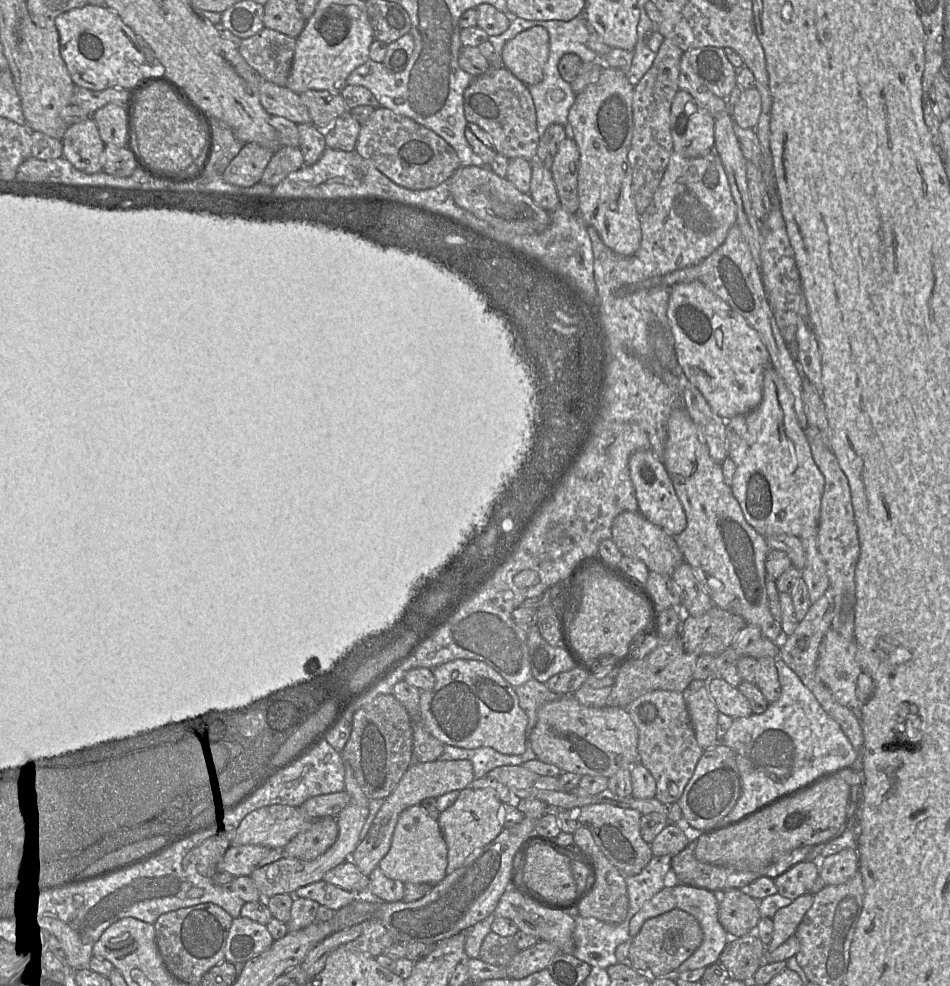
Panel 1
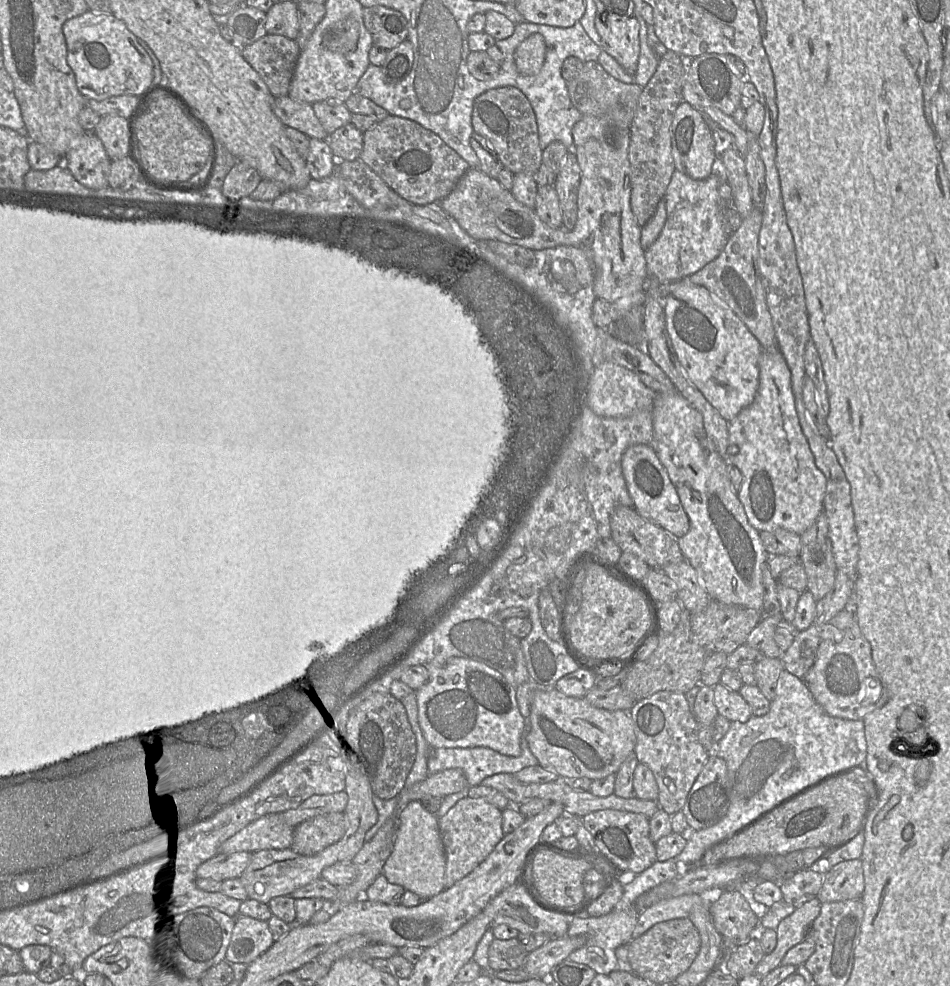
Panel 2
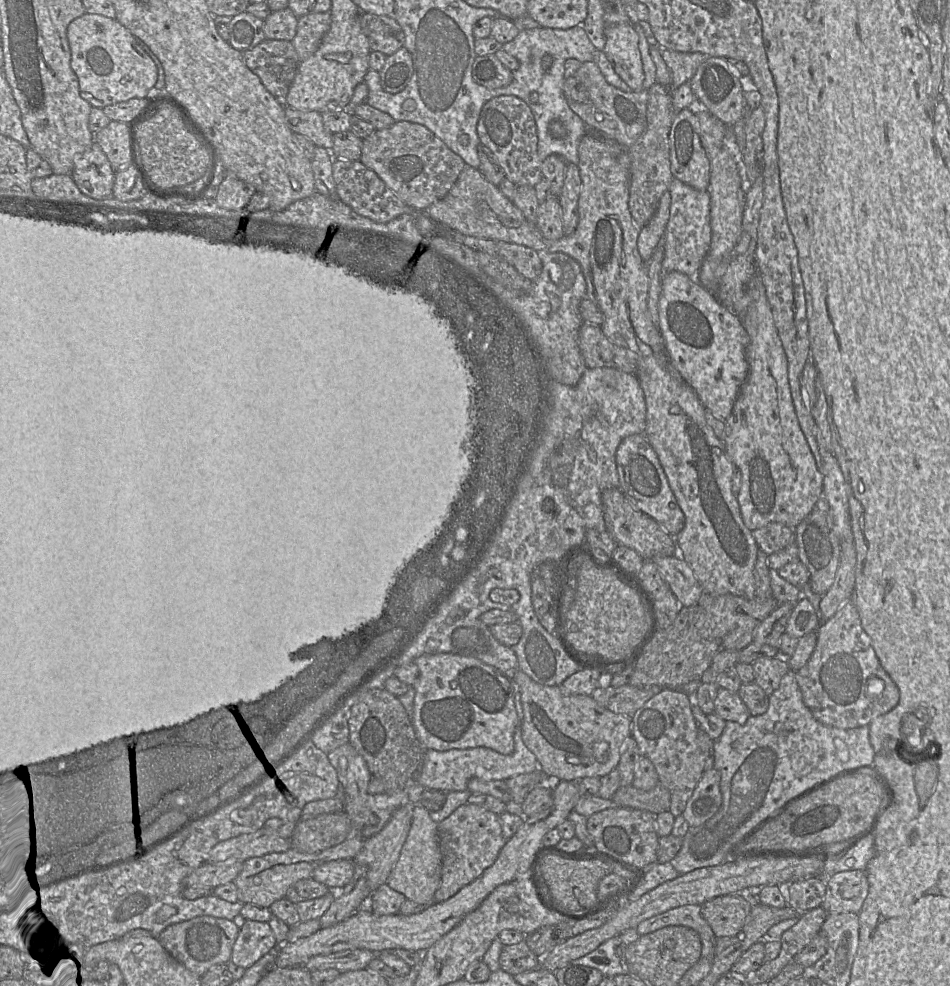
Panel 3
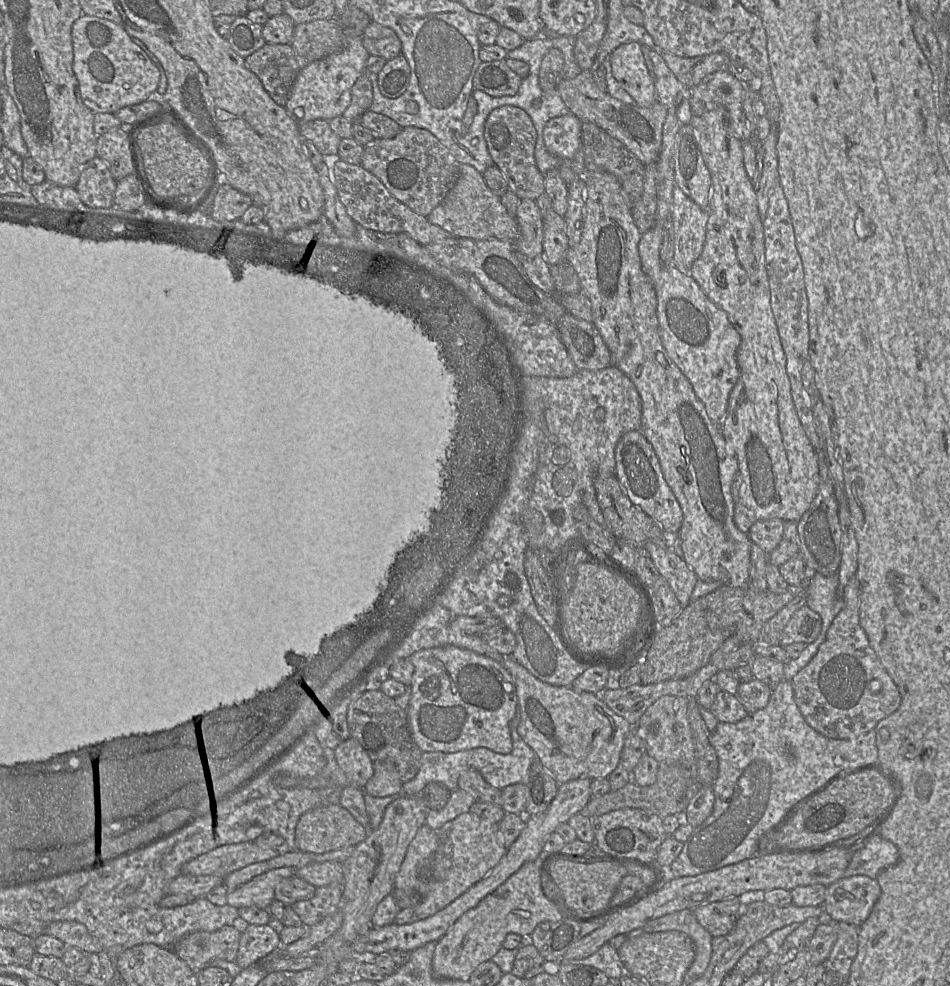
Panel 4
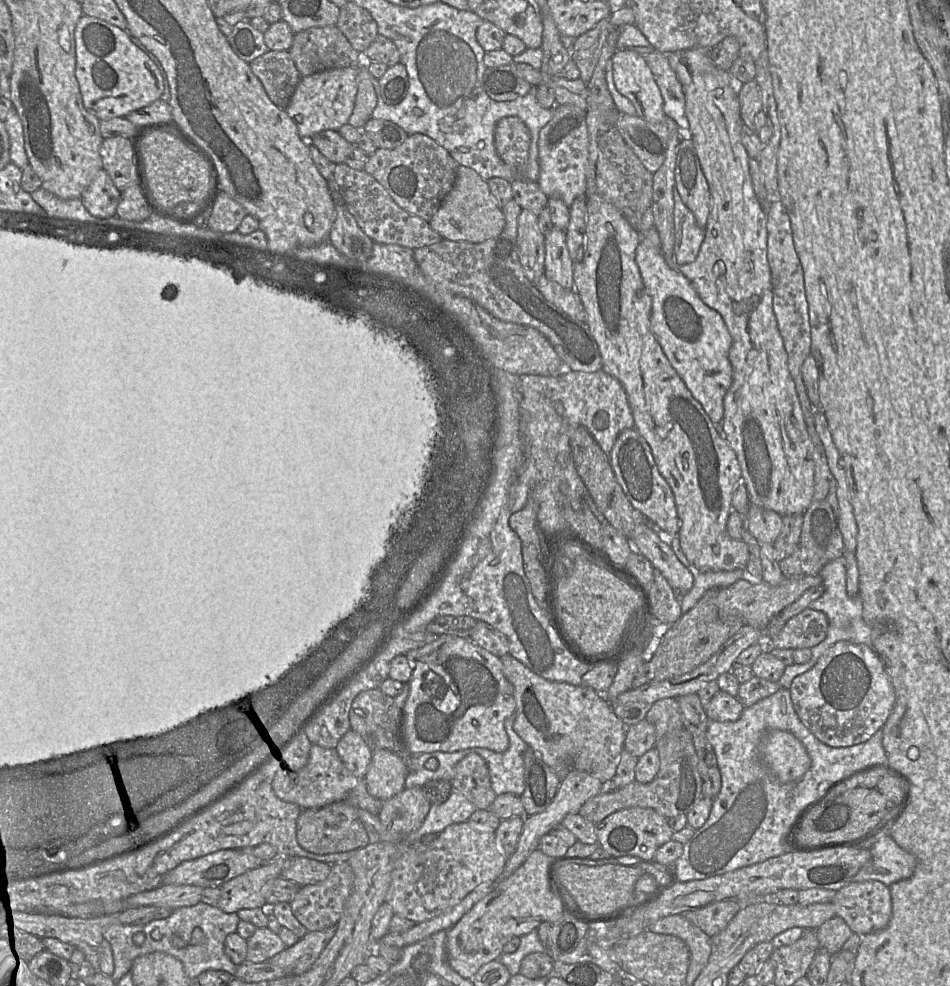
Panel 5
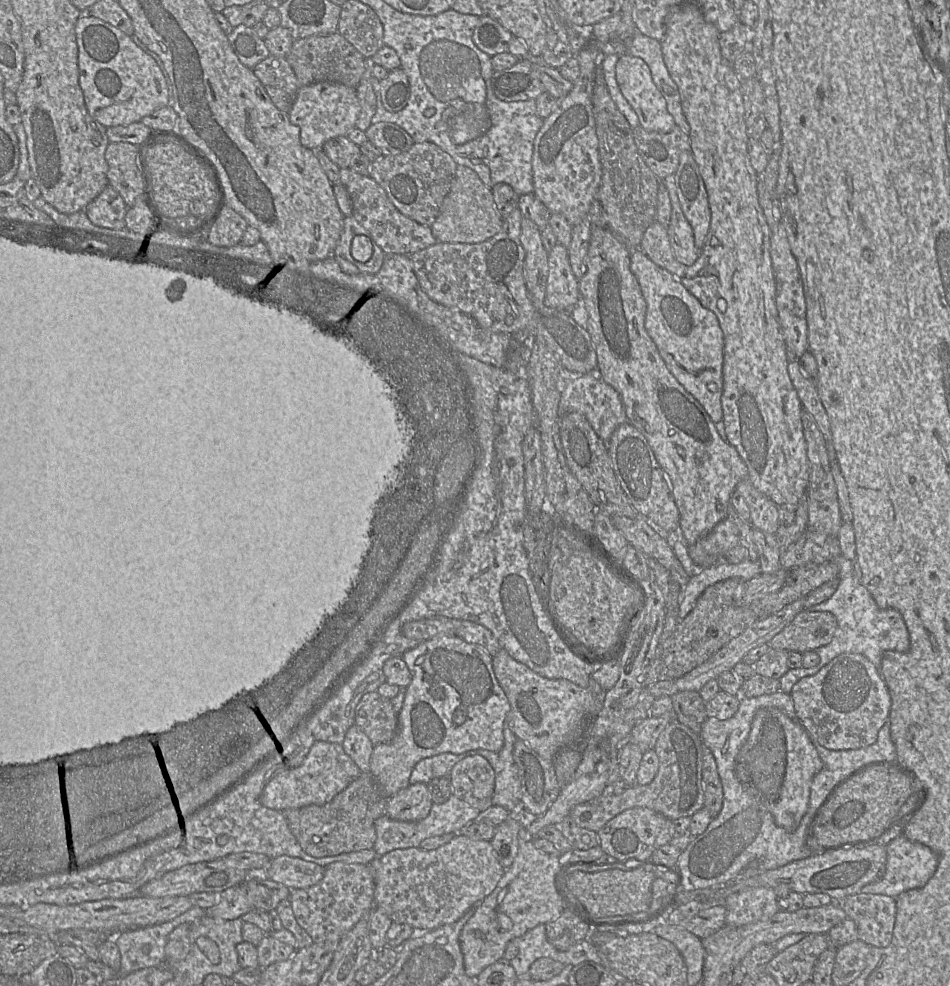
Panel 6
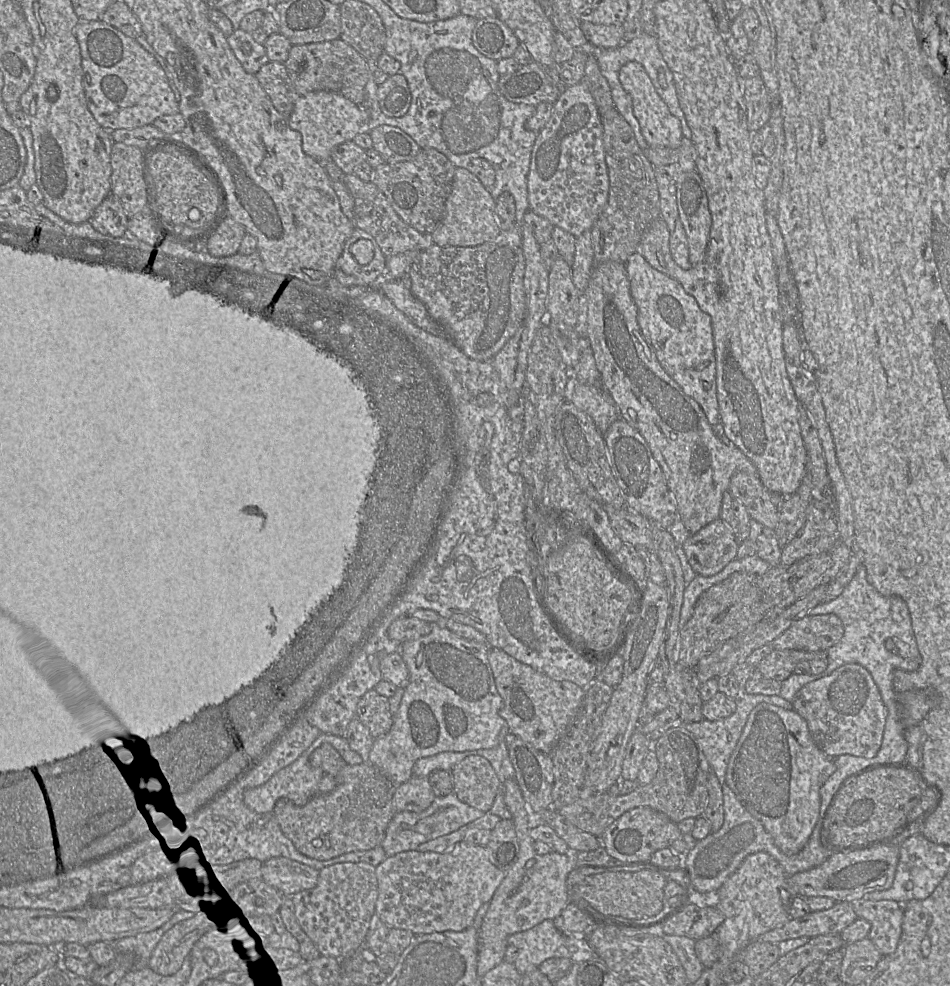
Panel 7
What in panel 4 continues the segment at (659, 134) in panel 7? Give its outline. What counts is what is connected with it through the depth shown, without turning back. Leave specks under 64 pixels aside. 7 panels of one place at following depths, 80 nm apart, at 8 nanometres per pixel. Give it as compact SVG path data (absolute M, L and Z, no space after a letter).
M638 42L622 44L609 54L608 59L611 63L613 77L619 82L622 88L630 94L636 105L649 107L657 101L655 79L650 75L645 64L641 44Z

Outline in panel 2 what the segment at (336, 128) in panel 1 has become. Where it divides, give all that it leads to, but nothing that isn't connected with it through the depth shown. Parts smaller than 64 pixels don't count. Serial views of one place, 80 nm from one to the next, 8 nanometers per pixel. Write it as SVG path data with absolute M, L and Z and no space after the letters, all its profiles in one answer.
M349 123L329 134L325 141L336 160L352 161L360 157L363 133Z

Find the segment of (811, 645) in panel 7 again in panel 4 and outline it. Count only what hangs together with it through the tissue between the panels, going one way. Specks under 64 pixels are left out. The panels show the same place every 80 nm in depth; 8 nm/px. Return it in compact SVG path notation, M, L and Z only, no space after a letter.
M807 605L798 609L782 631L780 645L792 643L810 644L819 636L822 628L821 617Z

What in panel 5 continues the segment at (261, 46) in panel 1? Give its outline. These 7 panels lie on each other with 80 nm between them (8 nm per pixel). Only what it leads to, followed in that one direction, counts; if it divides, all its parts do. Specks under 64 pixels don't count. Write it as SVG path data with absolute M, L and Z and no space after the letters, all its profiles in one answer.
M269 50L250 62L249 66L261 81L269 99L286 110L302 78L289 51Z

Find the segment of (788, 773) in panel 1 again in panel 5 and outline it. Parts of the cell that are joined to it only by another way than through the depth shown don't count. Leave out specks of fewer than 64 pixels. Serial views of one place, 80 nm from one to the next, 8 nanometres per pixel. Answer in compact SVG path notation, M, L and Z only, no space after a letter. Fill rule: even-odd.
M780 688L771 696L761 699L750 707L744 707L738 720L734 722L709 721L707 738L716 755L721 776L721 788L713 800L710 815L705 824L695 830L690 840L683 845L683 852L676 860L674 868L676 880L687 882L703 880L730 872L745 866L763 862L769 858L789 852L801 851L796 834L789 834L788 827L796 817L812 805L823 799L830 787L856 772L874 766L885 766L887 755L884 750L882 729L874 733L867 741L846 747L832 747L820 740L802 723L798 717L789 689ZM777 729L793 734L806 748L811 766L804 776L795 783L782 783L761 758L761 742L770 730Z

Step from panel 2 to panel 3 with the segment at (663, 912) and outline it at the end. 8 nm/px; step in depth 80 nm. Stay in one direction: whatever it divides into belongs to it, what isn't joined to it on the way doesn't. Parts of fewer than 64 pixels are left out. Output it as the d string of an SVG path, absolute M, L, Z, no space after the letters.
M684 905L670 909L664 913L643 920L638 924L636 931L639 935L654 932L666 926L686 926L700 934L713 935L715 946L715 934L701 914L701 905Z

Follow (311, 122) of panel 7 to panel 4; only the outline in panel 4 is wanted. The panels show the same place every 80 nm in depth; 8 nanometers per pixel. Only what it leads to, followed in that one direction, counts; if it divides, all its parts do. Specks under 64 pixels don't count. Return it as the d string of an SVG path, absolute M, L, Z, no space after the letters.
M347 37L347 46L343 51L300 69L290 91L285 110L297 125L316 119L329 121L342 116L350 105L353 85L366 72L366 62L369 56L363 46L362 37Z

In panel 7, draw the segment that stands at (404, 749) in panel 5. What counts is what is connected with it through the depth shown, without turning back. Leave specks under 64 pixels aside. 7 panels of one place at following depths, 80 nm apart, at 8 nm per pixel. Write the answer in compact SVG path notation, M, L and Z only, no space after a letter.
M374 689L366 692L359 700L356 718L367 727L374 739L388 733L394 722L389 699Z

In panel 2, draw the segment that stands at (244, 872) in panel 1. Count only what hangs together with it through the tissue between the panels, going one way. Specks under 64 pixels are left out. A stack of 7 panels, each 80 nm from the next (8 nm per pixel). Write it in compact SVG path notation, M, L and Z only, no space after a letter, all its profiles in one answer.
M218 853L203 863L196 871L197 879L213 879L223 882L239 878L250 863L252 853Z

